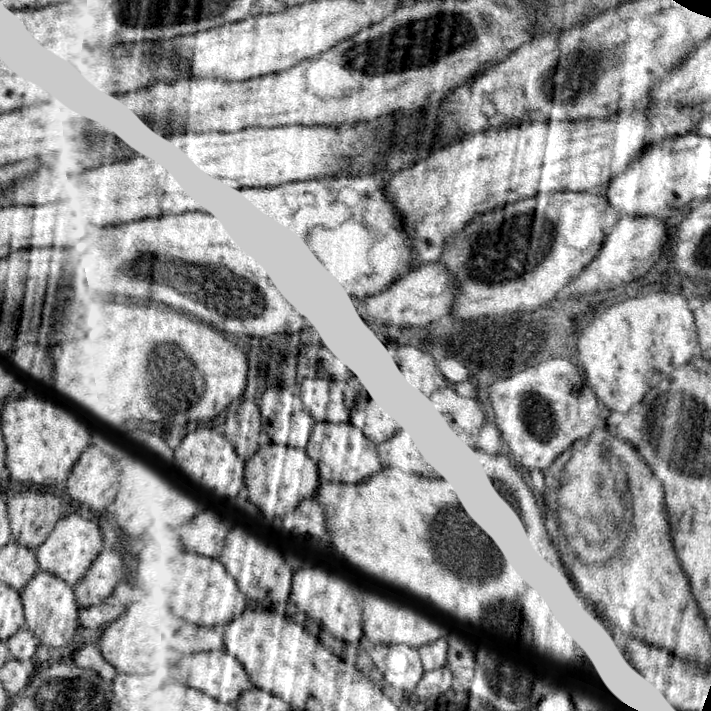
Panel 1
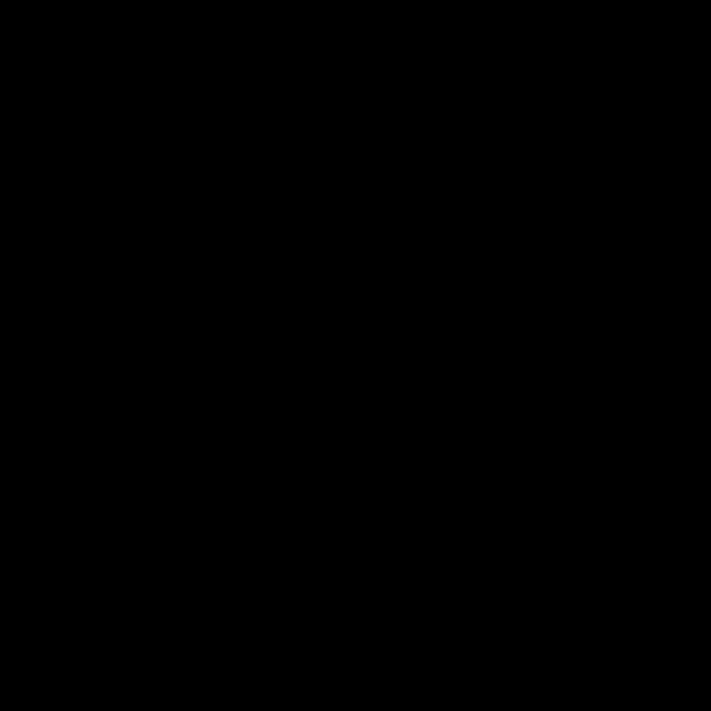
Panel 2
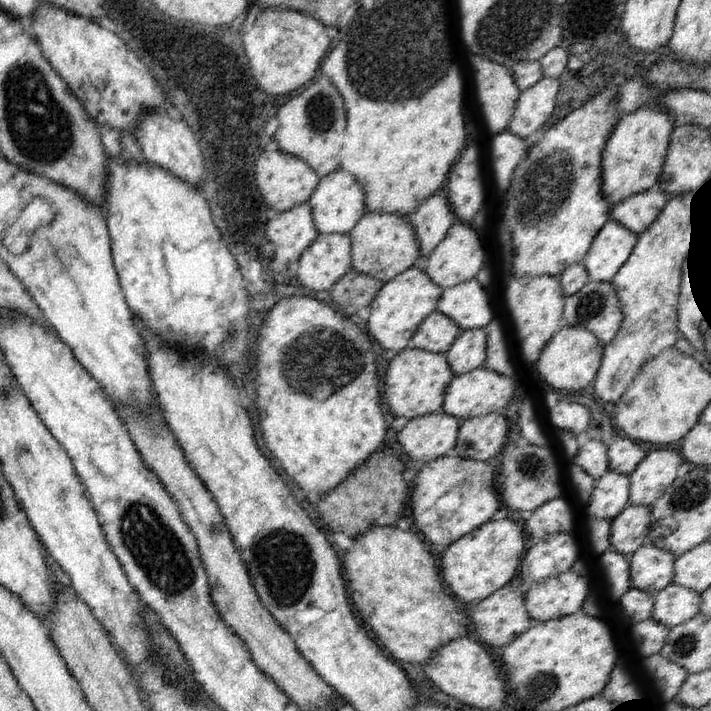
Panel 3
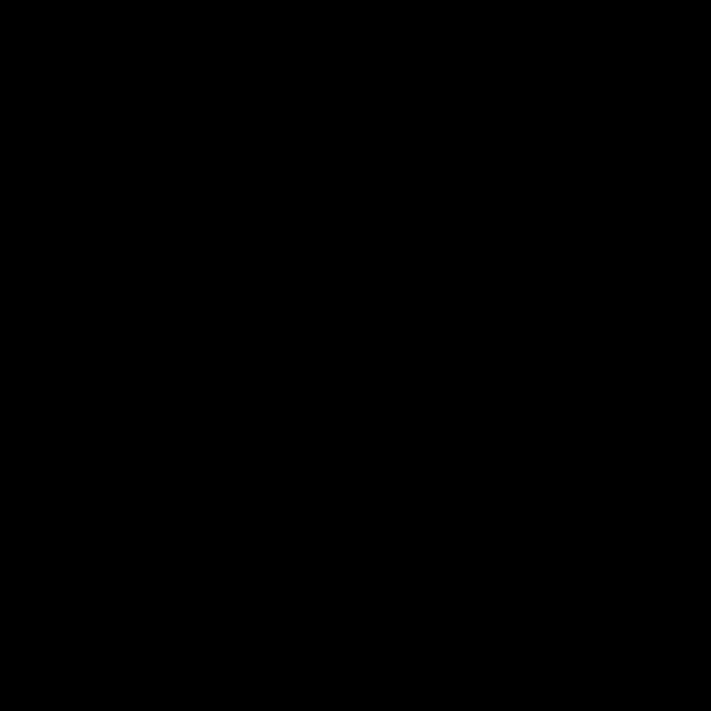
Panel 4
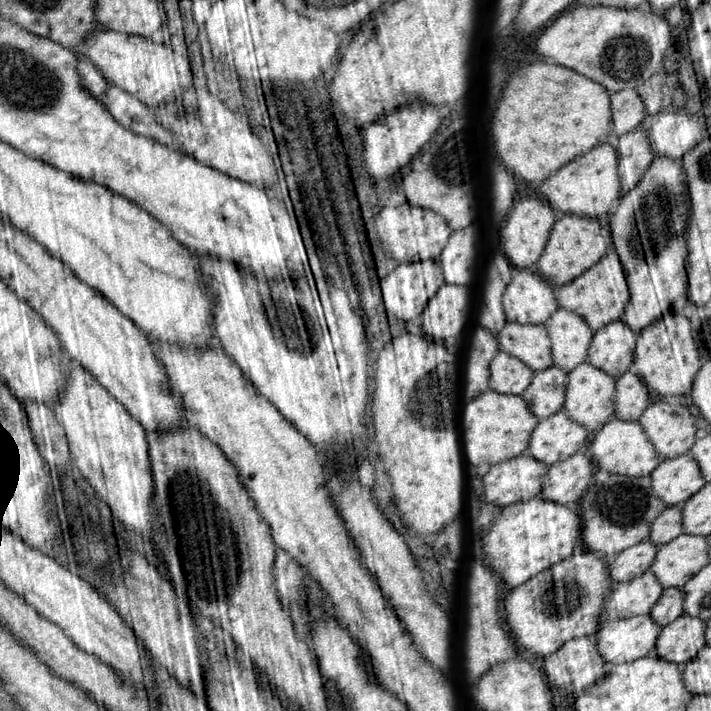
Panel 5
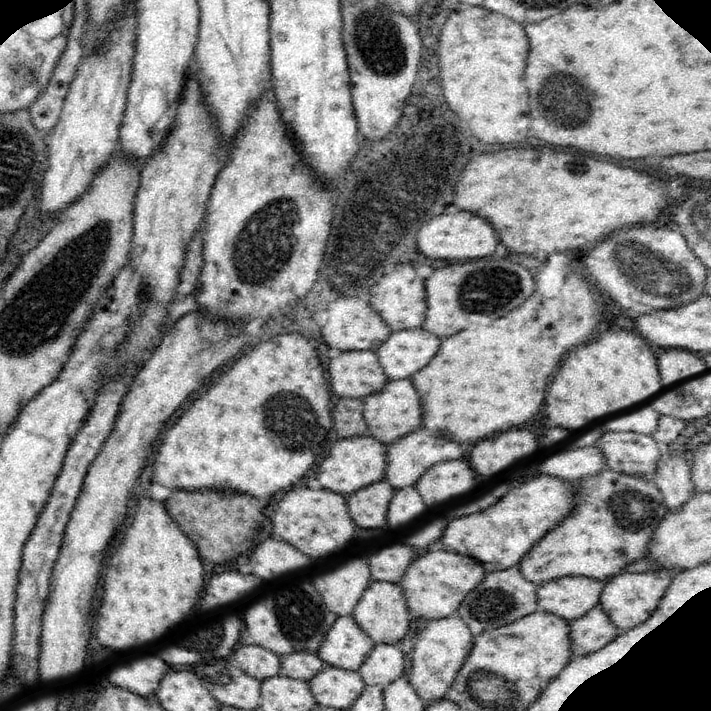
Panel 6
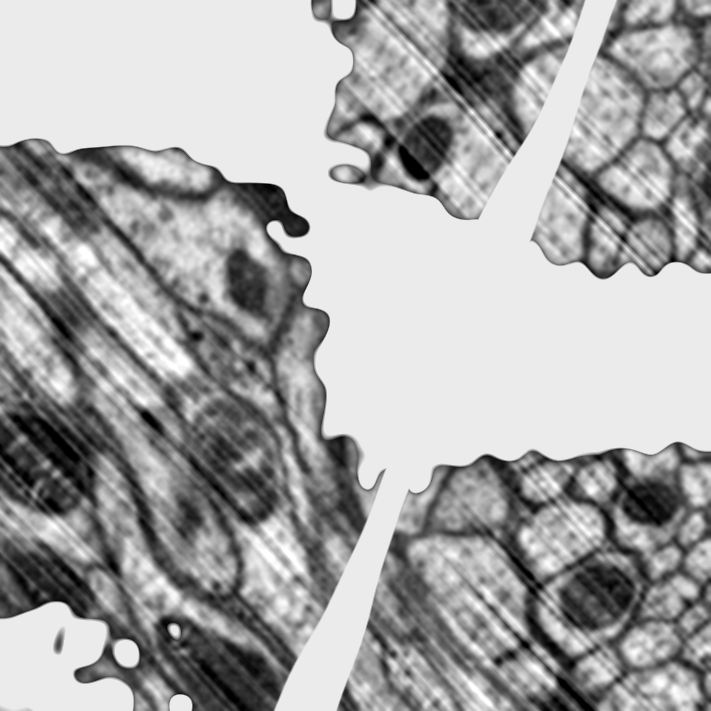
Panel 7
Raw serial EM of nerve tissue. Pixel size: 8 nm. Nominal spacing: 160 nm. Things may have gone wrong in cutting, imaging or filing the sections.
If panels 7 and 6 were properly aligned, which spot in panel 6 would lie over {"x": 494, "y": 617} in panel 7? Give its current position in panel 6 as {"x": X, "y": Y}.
{"x": 135, "y": 601}

